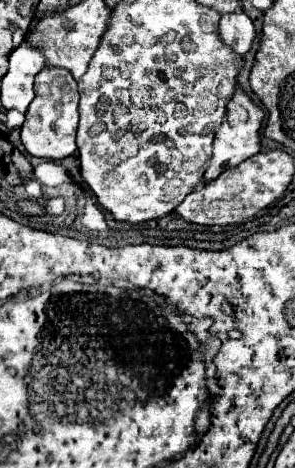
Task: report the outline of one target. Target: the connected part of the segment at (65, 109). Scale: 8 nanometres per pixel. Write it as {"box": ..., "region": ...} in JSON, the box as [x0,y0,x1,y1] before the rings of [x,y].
{"box":[21,67,77,159],"region":[[[45,67],[35,77],[35,99],[31,101],[25,123],[21,127],[21,143],[33,157],[47,159],[63,159],[77,151],[75,147],[75,131],[77,131],[77,81],[67,69],[61,67]]]}

